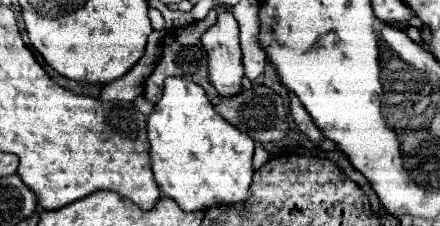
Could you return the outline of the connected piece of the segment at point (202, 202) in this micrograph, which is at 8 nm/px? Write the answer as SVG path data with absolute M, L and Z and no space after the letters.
M168 78L164 86L162 100L154 106L148 116L148 142L150 142L150 168L162 196L178 202L182 210L200 210L214 204L234 204L248 198L248 188L252 182L252 154L254 140L240 132L236 126L228 124L218 112L214 112L202 86L184 78Z

